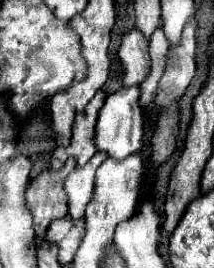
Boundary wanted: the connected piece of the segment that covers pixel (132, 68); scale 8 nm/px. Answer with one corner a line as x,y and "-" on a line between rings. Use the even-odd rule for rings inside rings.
129,31
123,37
121,49
119,49
119,59
123,63
125,75
123,75
123,87
139,87
147,75
149,75
149,53
147,53
149,43
139,37
139,33

